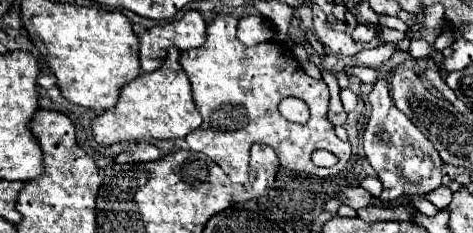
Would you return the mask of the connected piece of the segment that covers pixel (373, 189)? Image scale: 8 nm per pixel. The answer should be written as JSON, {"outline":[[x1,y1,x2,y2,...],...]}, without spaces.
{"outline":[[368,176,368,178,364,178,362,182,360,182,360,186,366,190,366,192,370,192,372,196,380,196,380,192,382,192,382,184,380,184,380,178,374,178,374,176]]}

